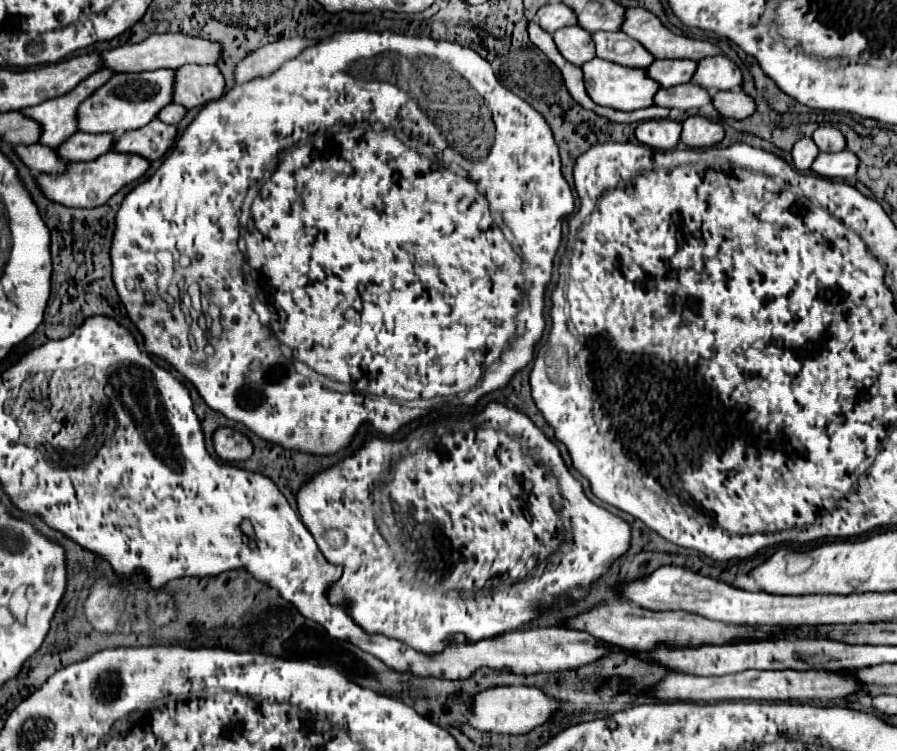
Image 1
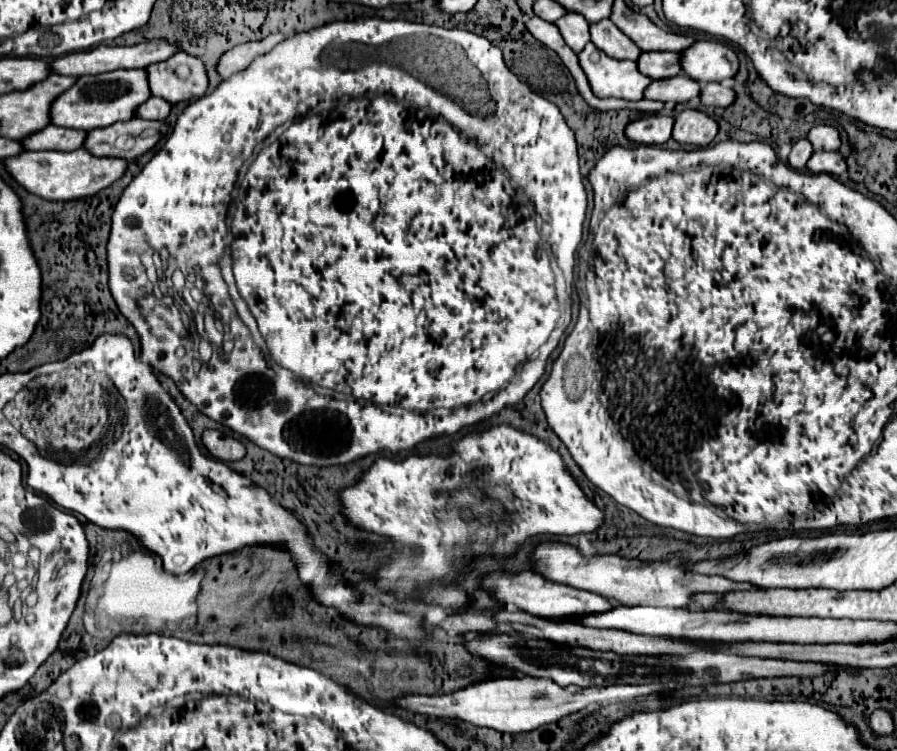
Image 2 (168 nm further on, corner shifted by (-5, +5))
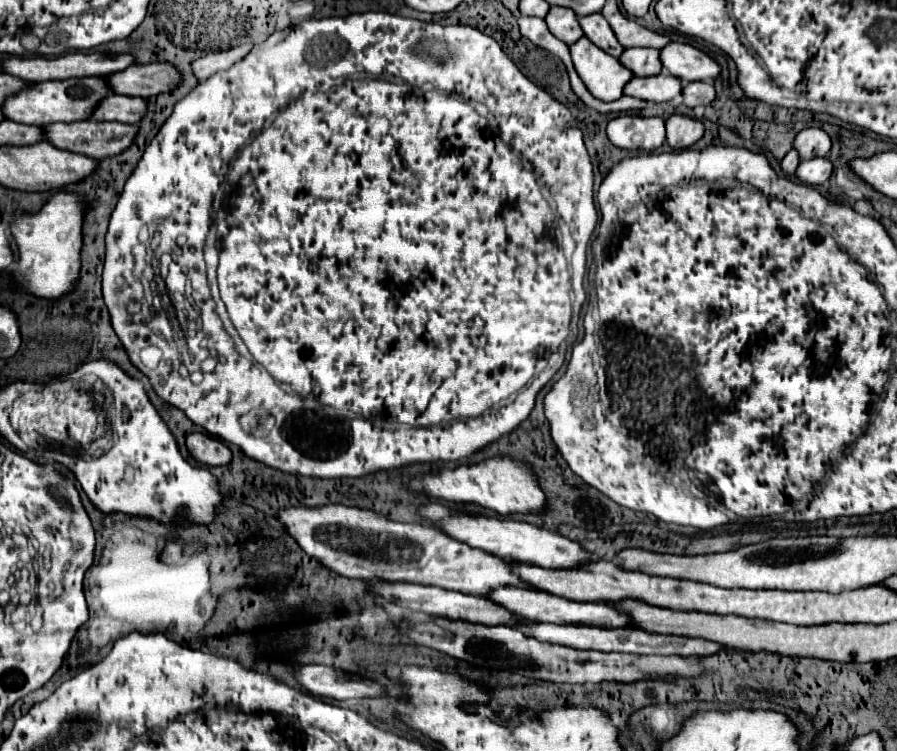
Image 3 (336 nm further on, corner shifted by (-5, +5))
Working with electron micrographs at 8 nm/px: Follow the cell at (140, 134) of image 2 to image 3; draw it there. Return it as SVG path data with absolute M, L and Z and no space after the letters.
M79 120L75 124L51 124L51 126L43 126L47 130L47 142L53 144L55 148L61 150L69 150L69 152L79 152L85 154L93 160L101 160L107 156L115 156L121 154L125 148L131 146L137 128L131 124L121 124L121 122L97 122L97 120Z

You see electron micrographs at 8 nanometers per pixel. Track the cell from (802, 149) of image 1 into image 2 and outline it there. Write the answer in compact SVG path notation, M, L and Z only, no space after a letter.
M801 138L793 144L793 150L789 154L789 166L795 168L795 170L805 170L807 166L807 160L811 158L813 154L813 148L811 148L811 142L807 138Z

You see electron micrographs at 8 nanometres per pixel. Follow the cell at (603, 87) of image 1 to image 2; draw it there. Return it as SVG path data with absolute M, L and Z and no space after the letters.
M591 42L579 52L579 62L597 98L641 100L647 84L651 84L651 78L639 72L637 62L609 58Z

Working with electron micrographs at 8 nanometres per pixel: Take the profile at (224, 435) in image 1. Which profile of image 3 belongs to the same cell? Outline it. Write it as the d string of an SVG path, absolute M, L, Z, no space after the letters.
M193 432L191 436L187 436L185 446L191 458L205 466L223 466L231 462L231 450L211 434Z

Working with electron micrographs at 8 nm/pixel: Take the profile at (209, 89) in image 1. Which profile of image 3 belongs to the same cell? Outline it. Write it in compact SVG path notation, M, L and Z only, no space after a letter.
M169 62L163 64L133 64L123 72L115 72L105 76L105 82L113 94L125 96L155 96L161 92L169 92L179 84L181 76Z

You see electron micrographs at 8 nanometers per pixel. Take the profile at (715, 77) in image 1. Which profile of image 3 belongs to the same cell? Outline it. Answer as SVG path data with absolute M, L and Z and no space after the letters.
M669 42L667 46L663 46L661 64L663 70L677 76L681 82L713 80L721 72L719 64L711 60L705 52L683 42Z

